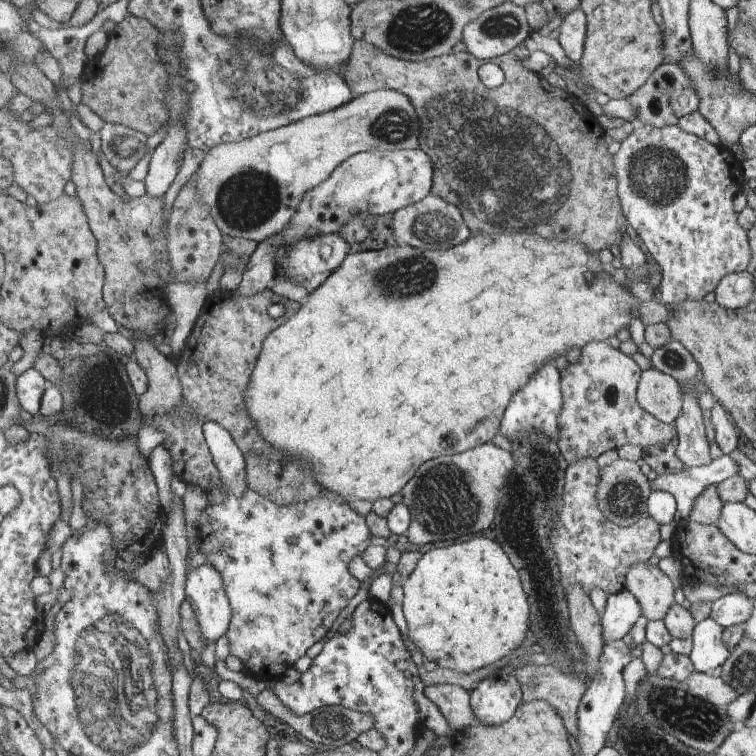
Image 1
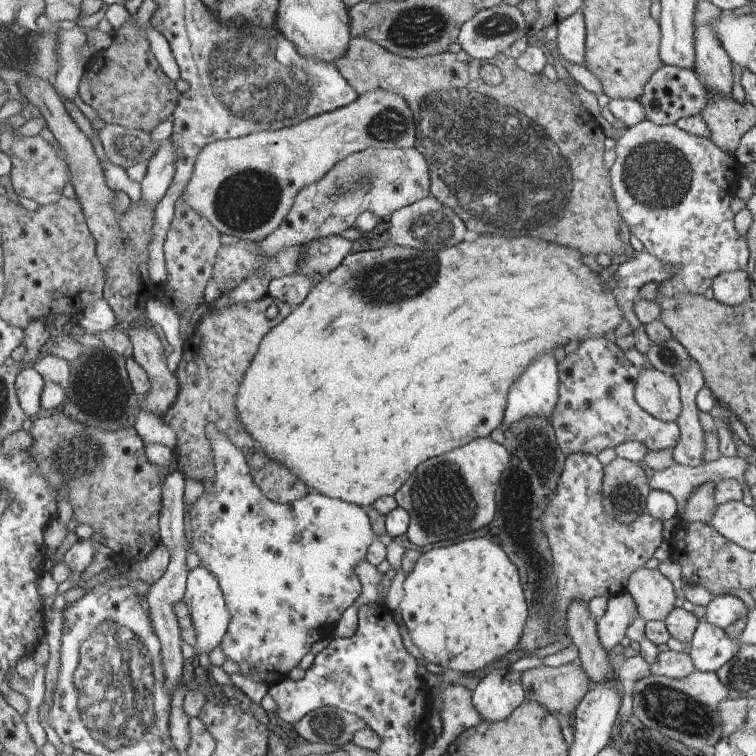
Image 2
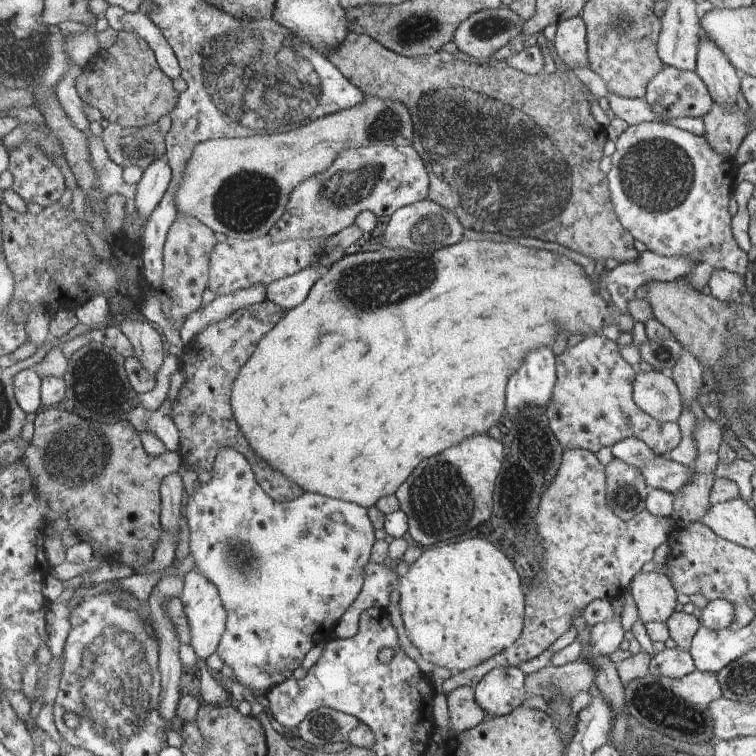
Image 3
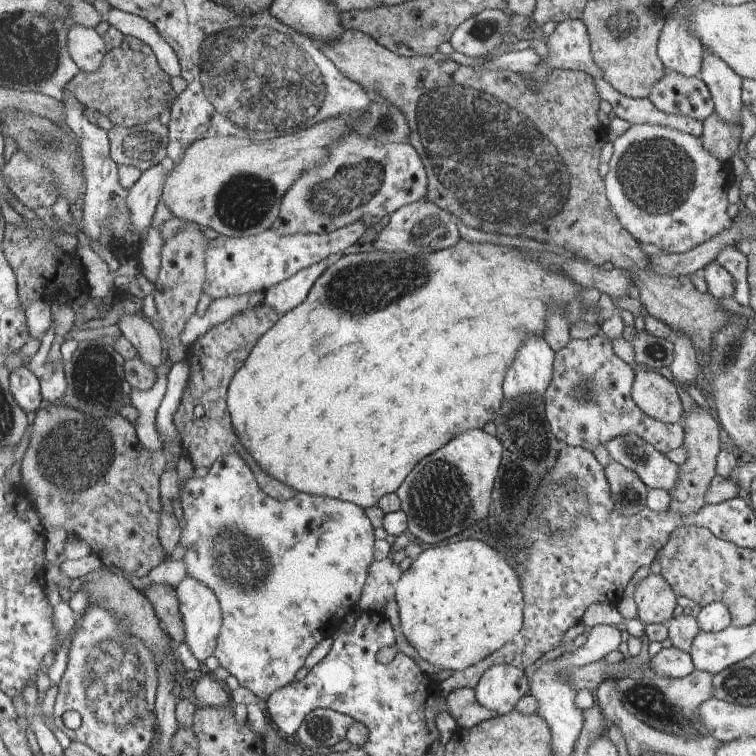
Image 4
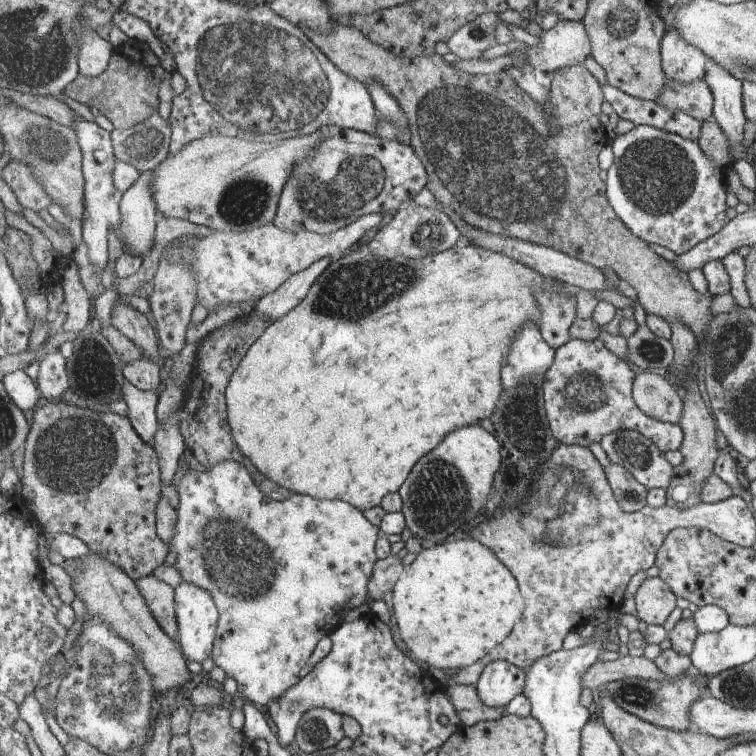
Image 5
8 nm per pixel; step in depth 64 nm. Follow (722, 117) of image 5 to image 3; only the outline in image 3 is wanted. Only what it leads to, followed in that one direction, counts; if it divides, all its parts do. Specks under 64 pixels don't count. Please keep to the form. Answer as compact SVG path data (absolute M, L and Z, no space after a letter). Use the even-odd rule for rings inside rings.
M704 32L699 42L696 72L707 85L714 102L722 106L735 104L735 96L740 88L740 78L735 75L735 69L729 64L727 56Z

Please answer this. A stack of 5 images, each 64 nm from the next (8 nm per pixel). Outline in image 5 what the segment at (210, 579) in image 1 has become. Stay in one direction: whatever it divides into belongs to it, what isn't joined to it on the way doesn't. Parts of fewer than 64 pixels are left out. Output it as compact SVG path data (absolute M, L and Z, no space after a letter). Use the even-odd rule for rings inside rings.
M183 581L176 588L177 620L179 622L179 645L189 660L201 663L212 658L215 639L218 638L219 608L211 592L193 582Z

